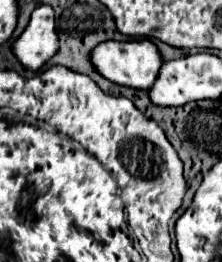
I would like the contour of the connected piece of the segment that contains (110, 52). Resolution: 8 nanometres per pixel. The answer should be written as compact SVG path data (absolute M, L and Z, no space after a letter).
M128 39L128 41L104 41L92 51L94 67L110 81L134 89L150 89L156 81L164 63L158 47L150 39Z

